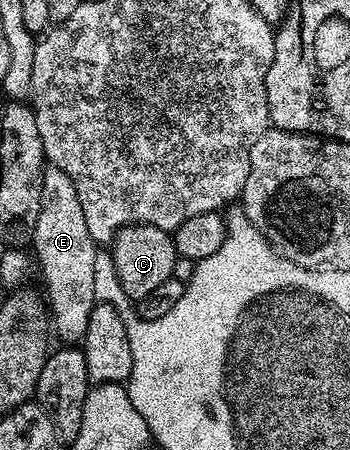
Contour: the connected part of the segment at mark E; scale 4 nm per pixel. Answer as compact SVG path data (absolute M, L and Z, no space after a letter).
M47 164L44 171L44 191L40 203L40 219L36 219L36 231L32 250L42 264L42 277L46 280L44 296L48 302L53 332L62 343L78 343L88 331L88 315L96 304L94 276L96 275L96 251L99 246L88 235L88 223L84 223L84 211L76 195L76 187L64 171Z

